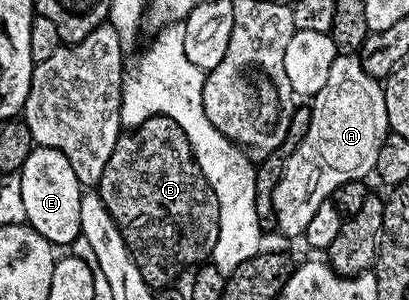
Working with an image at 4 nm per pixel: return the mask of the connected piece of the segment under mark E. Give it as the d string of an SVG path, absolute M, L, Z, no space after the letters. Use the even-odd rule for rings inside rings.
M33 146L26 165L19 171L22 181L22 202L26 205L27 224L57 248L67 248L80 234L80 197L82 188L70 161L58 149Z

